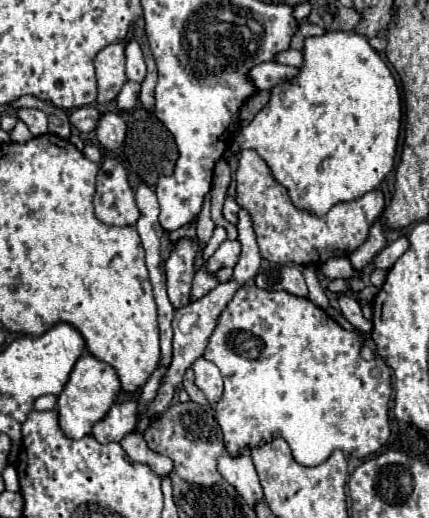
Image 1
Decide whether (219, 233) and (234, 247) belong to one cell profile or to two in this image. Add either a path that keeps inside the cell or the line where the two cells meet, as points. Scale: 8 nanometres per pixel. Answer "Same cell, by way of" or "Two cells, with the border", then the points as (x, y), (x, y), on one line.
Two cells, with the border (205, 263), (218, 249), (218, 246), (228, 239)

